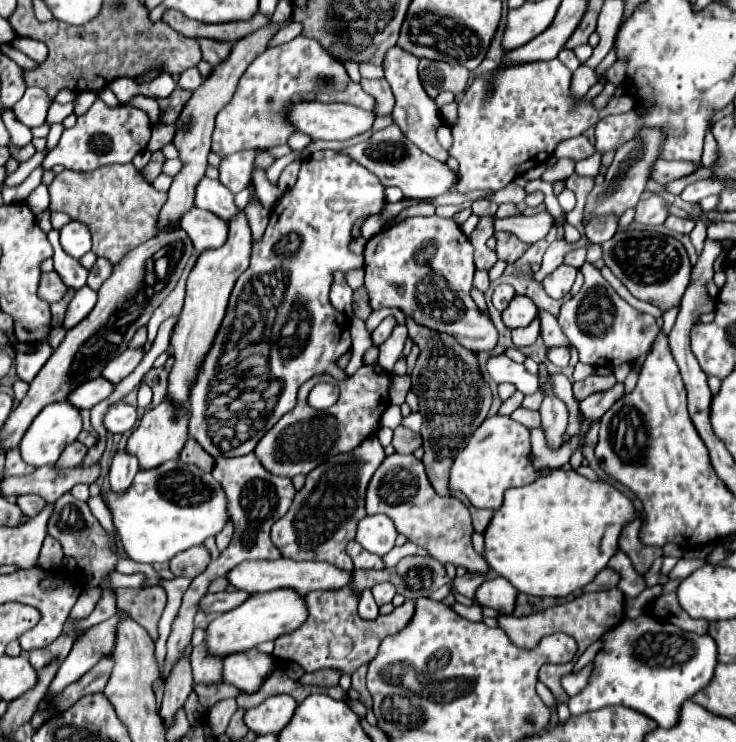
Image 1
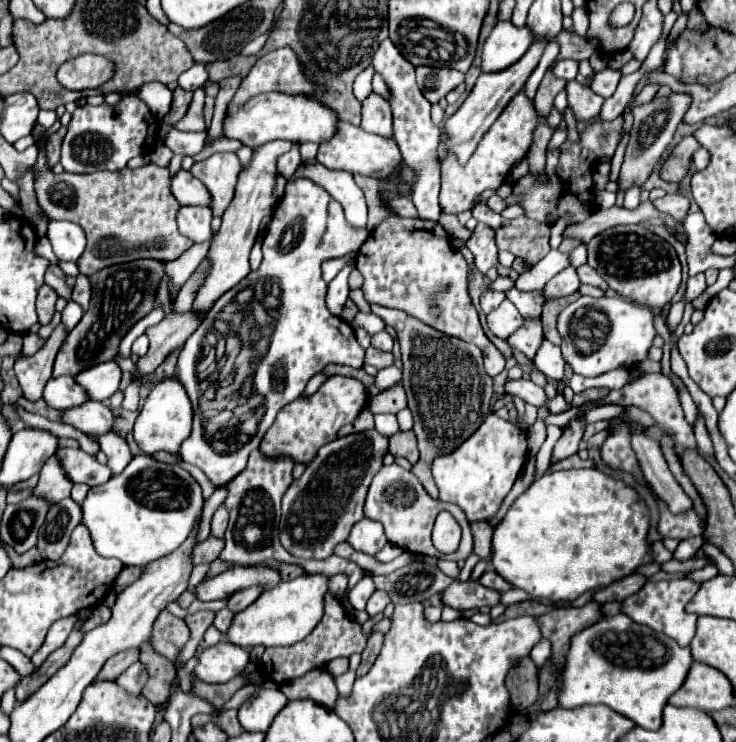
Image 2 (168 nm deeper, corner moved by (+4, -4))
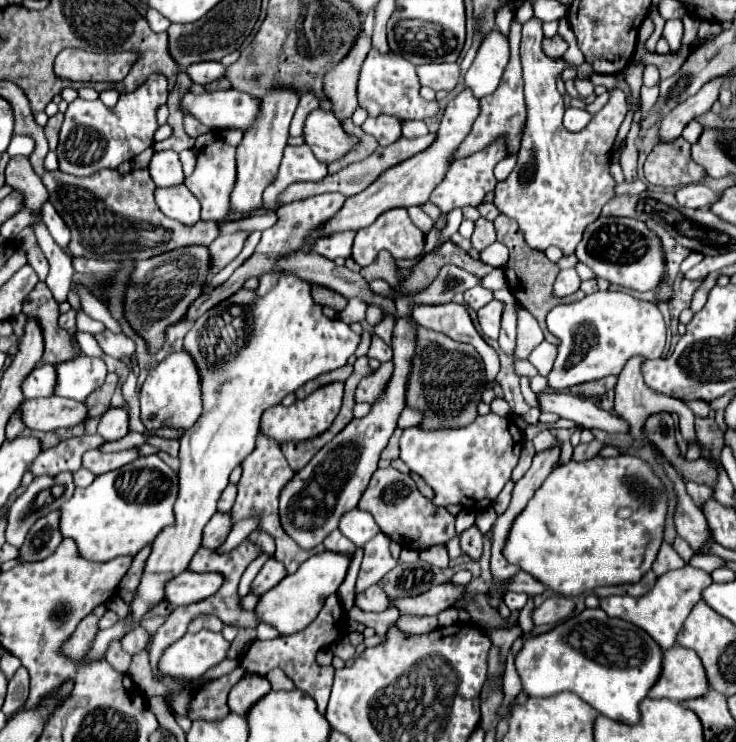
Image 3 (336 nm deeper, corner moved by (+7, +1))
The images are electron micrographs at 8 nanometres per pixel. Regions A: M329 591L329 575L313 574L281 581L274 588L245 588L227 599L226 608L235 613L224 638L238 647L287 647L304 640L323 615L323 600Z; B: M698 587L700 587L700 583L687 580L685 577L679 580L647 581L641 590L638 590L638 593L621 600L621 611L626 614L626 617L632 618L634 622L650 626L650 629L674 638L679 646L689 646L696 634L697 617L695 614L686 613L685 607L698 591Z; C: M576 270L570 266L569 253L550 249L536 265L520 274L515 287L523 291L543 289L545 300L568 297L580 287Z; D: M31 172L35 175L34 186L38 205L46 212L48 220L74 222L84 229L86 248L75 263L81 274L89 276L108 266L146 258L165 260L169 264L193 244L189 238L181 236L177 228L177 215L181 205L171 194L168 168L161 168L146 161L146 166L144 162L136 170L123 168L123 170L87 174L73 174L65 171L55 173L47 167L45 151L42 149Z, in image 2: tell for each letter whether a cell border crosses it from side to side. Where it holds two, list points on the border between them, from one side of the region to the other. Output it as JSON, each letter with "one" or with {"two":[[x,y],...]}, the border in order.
{"A":{"two":[[265,589],[254,601],[235,613]]},"B":"one","C":{"two":[[570,266],[566,266],[558,271],[543,288]]},"D":"one"}

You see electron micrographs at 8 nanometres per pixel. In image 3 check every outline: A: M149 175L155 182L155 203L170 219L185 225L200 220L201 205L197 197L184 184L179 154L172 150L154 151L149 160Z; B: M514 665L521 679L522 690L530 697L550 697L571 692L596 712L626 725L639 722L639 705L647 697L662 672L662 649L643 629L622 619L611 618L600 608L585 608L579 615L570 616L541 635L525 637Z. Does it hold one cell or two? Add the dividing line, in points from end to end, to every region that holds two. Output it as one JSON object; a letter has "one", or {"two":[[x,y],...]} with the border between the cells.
{"A":{"two":[[183,184],[169,186],[156,188]]},"B":"one"}

